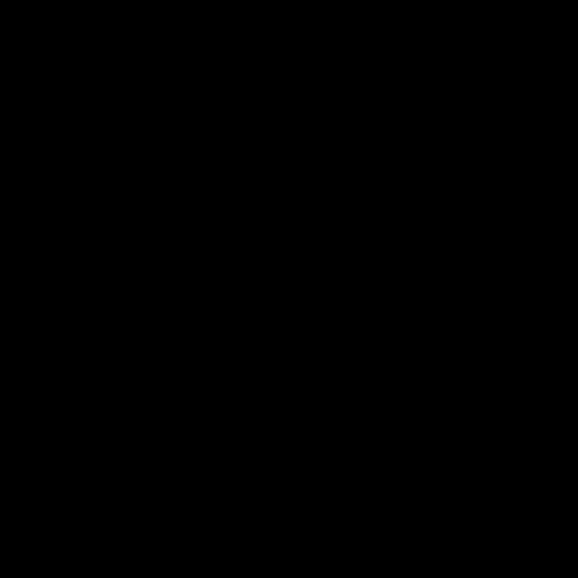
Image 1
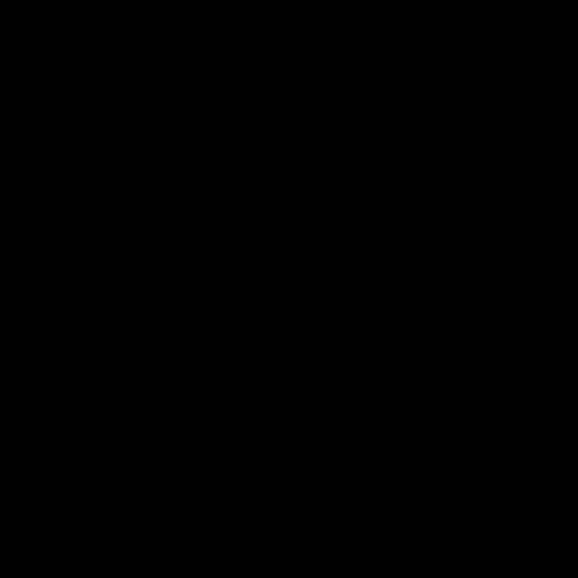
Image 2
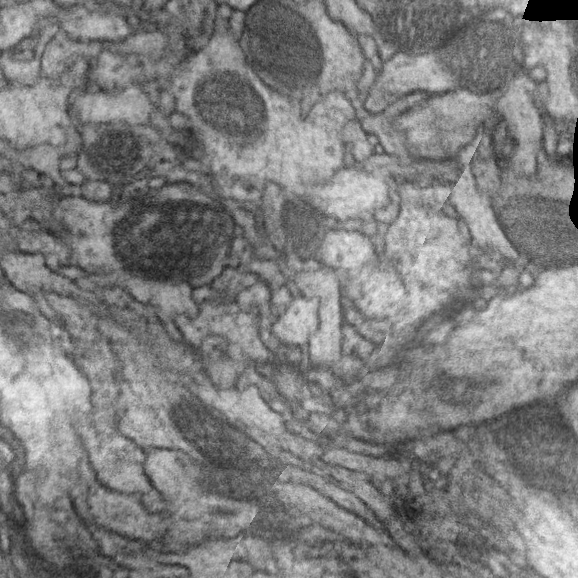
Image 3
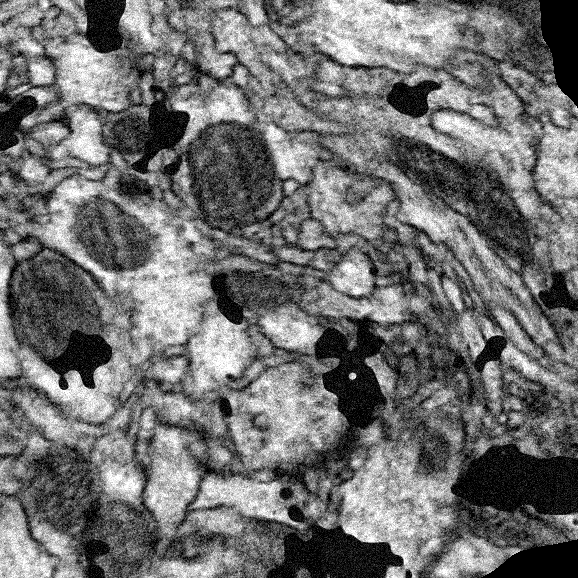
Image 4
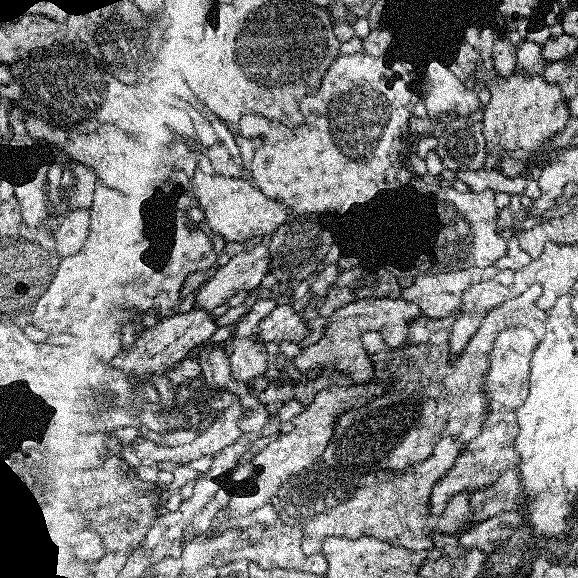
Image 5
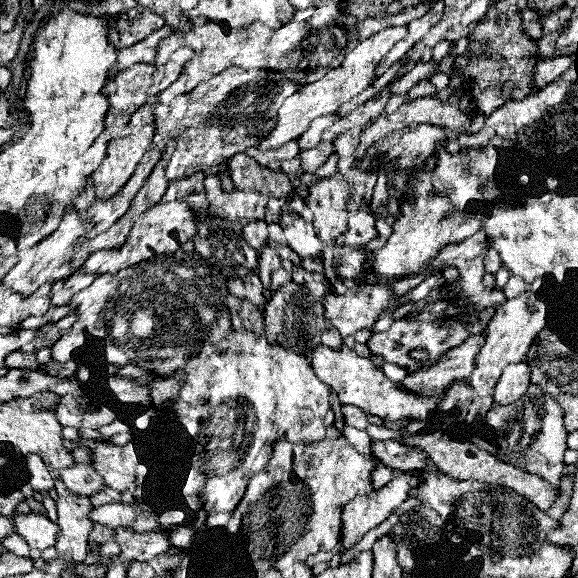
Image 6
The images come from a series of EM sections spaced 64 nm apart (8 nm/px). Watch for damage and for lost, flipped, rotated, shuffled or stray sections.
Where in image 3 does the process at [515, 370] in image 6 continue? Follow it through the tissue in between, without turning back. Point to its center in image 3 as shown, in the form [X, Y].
[486, 173]

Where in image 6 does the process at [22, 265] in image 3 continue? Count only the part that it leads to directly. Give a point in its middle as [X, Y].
[33, 271]

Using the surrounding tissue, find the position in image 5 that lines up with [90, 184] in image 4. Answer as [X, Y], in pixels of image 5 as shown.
[405, 99]

